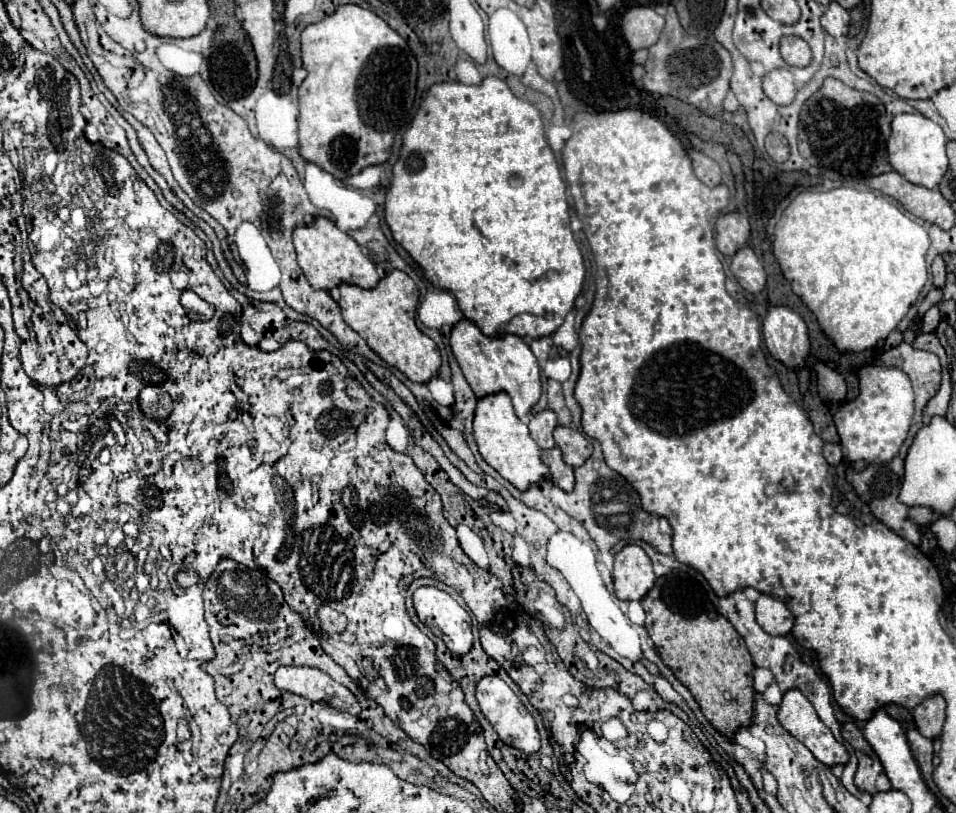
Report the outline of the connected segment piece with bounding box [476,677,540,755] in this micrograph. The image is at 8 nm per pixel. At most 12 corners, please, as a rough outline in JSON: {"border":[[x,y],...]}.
{"border":[[484,677],[476,697],[506,745],[540,749],[532,713],[500,677]]}

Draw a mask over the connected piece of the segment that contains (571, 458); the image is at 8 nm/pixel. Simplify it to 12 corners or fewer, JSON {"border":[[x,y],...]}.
{"border":[[558,425],[554,439],[570,467],[592,455],[592,445],[580,431]]}

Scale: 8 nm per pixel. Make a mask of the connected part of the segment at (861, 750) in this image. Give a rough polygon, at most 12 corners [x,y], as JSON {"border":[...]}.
{"border":[[854,721],[842,737],[854,747],[860,791],[892,789],[878,755]]}

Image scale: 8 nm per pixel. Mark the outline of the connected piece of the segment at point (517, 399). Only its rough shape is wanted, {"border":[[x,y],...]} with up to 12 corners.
{"border":[[464,317],[450,349],[476,397],[506,391],[518,417],[540,367],[518,335],[486,337]]}

